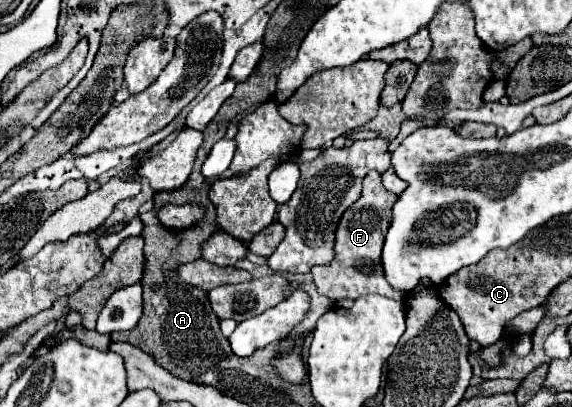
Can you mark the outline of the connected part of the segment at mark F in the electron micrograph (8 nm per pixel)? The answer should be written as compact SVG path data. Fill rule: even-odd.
M368 172L364 178L364 188L362 196L348 212L344 212L338 230L336 230L336 258L326 264L326 266L316 266L312 268L314 284L318 286L318 292L338 300L338 298L360 298L364 294L380 294L386 298L402 300L402 292L394 290L386 278L384 278L384 268L382 268L382 244L386 230L392 222L392 206L398 200L396 194L388 192L382 186L380 174L378 172Z

